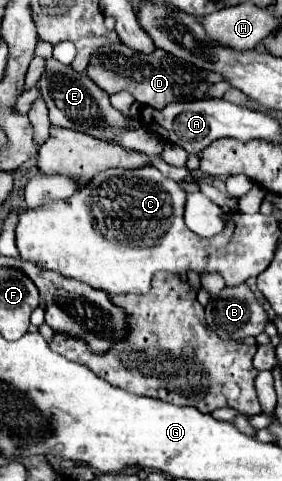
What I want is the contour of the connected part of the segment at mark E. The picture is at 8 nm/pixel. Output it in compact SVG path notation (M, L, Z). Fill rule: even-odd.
M54 58L46 60L46 70L40 78L40 92L48 104L50 122L54 126L72 128L72 130L90 134L94 138L110 140L110 142L116 142L114 132L110 132L110 128L138 128L134 120L126 122L126 116L122 112L118 112L116 108L112 108L108 94L104 90L100 90L86 76L86 72L76 72L76 70L72 70L72 66L64 66Z

